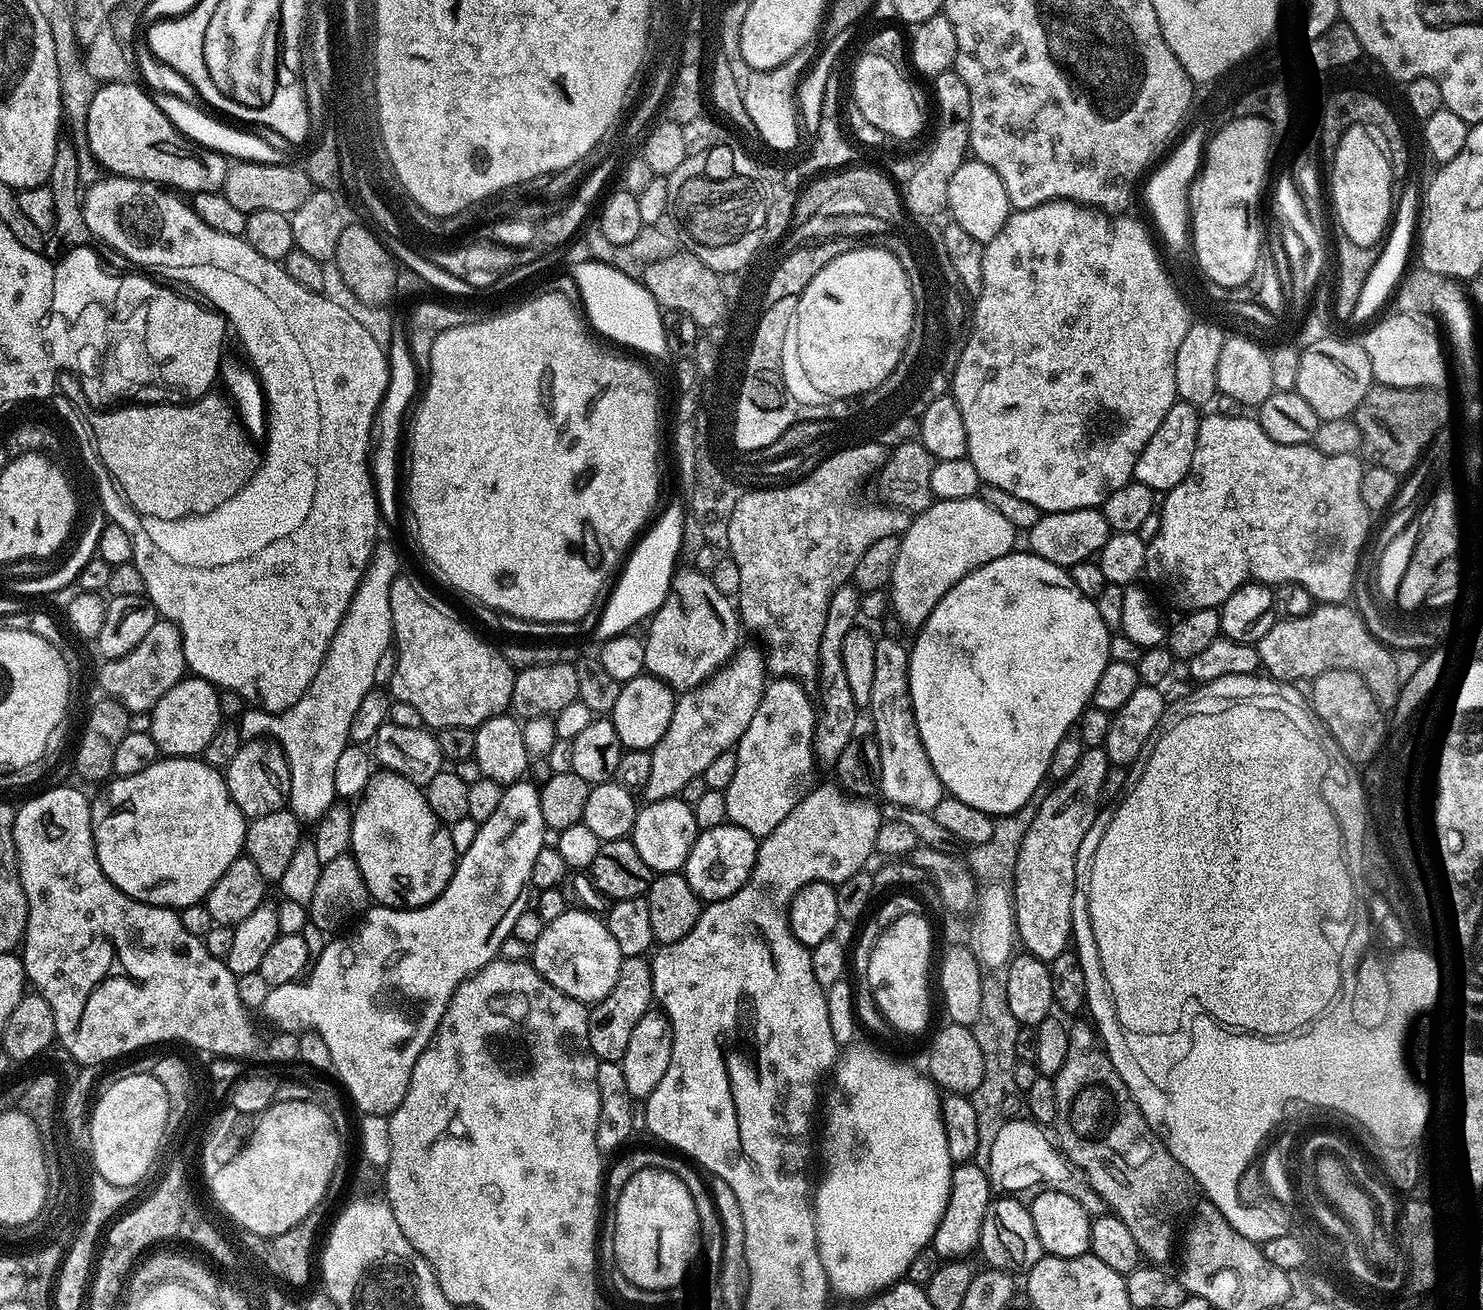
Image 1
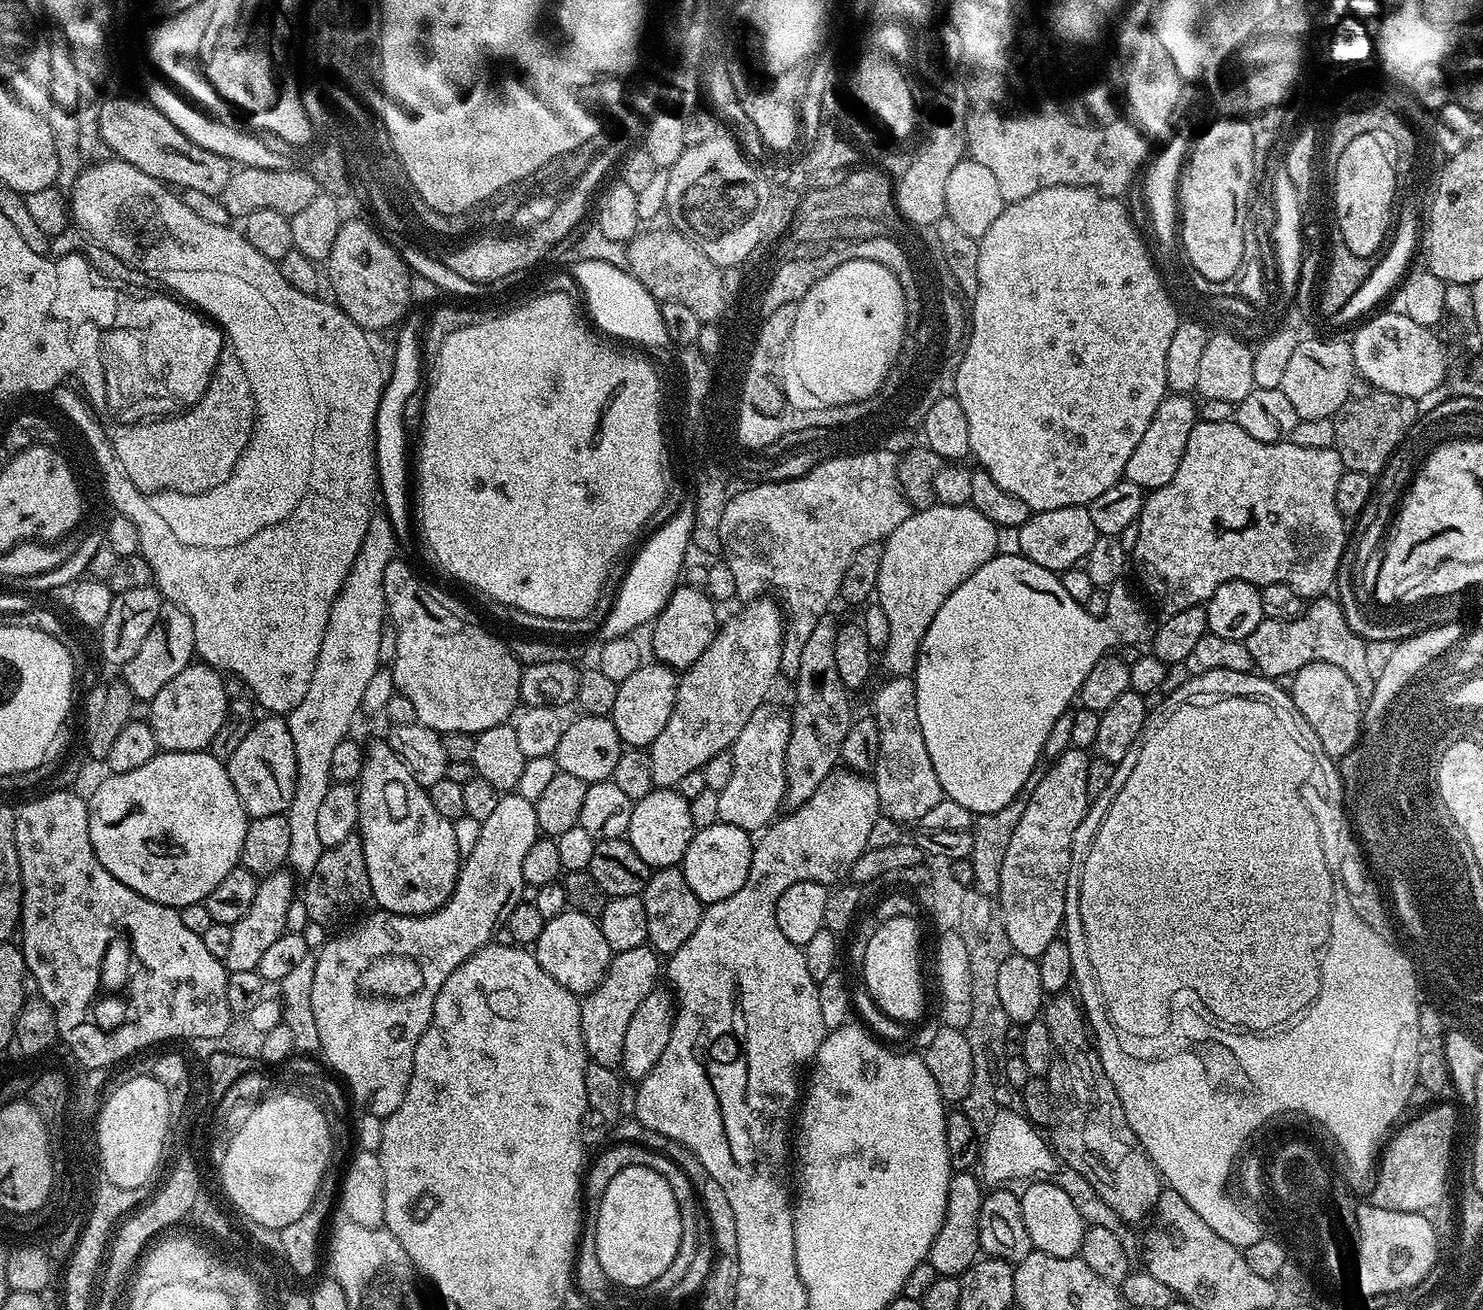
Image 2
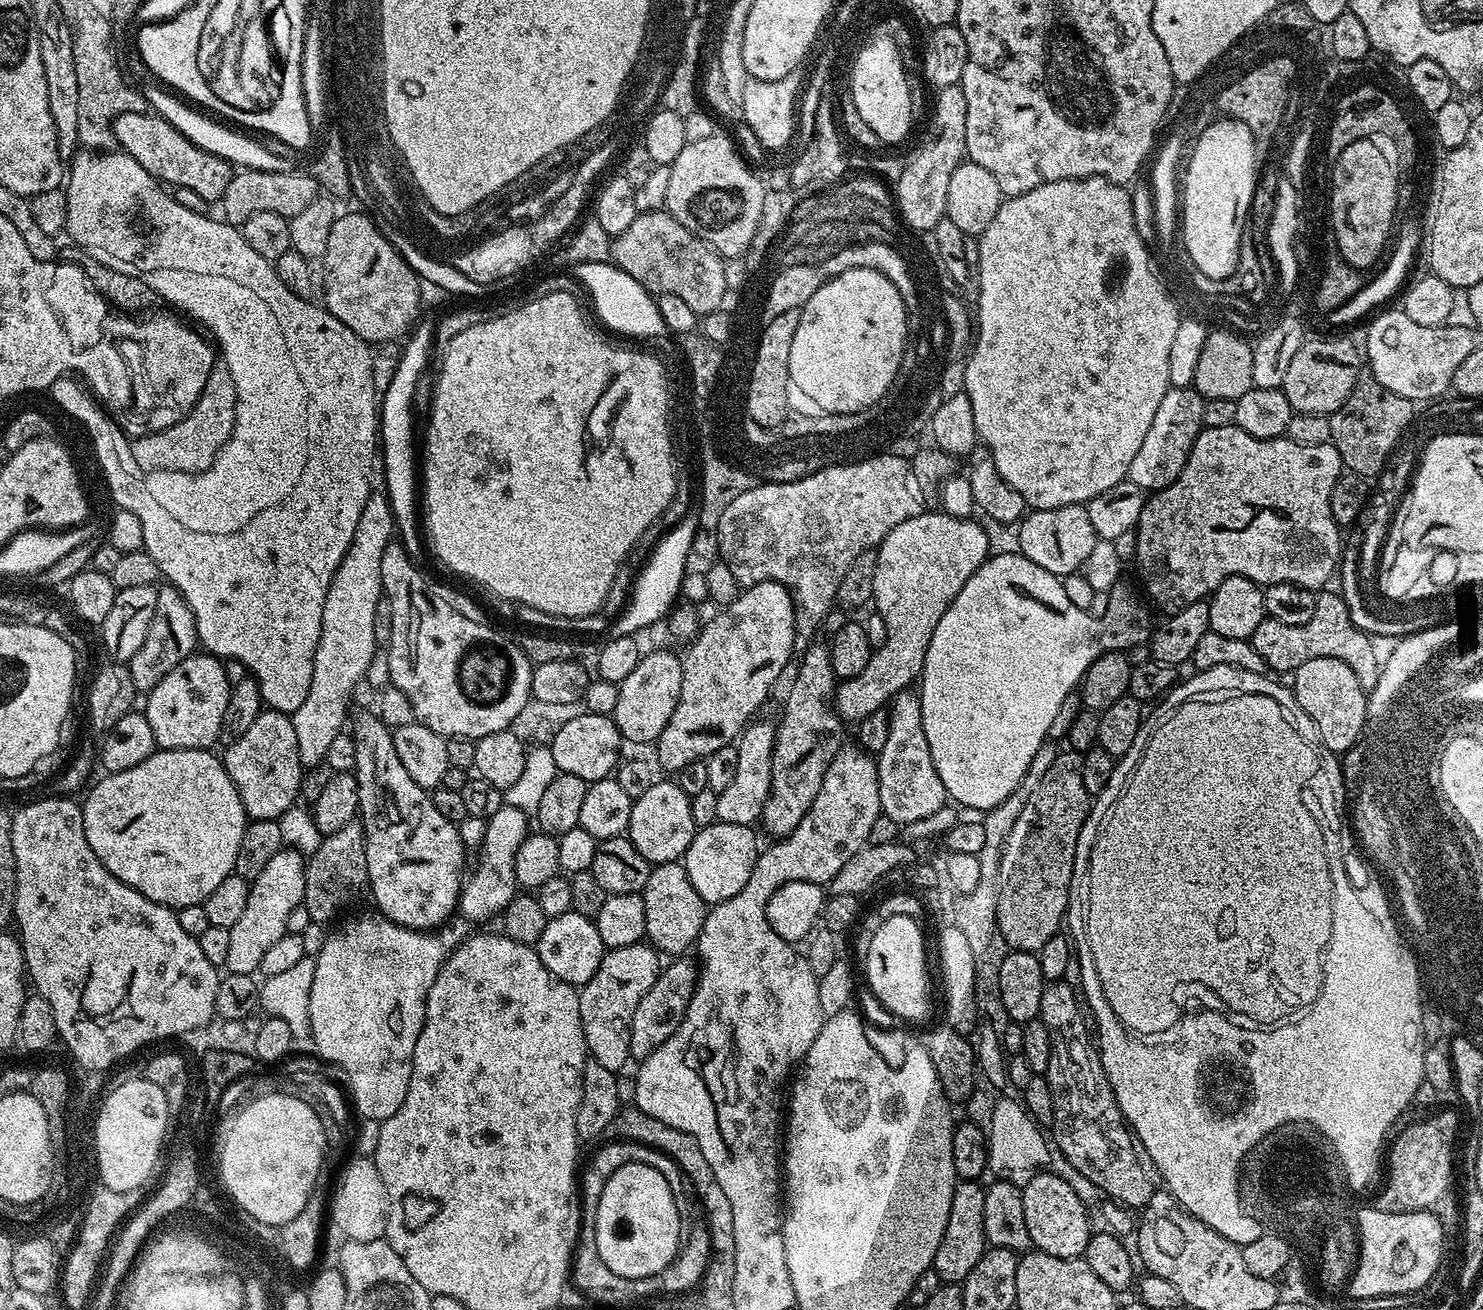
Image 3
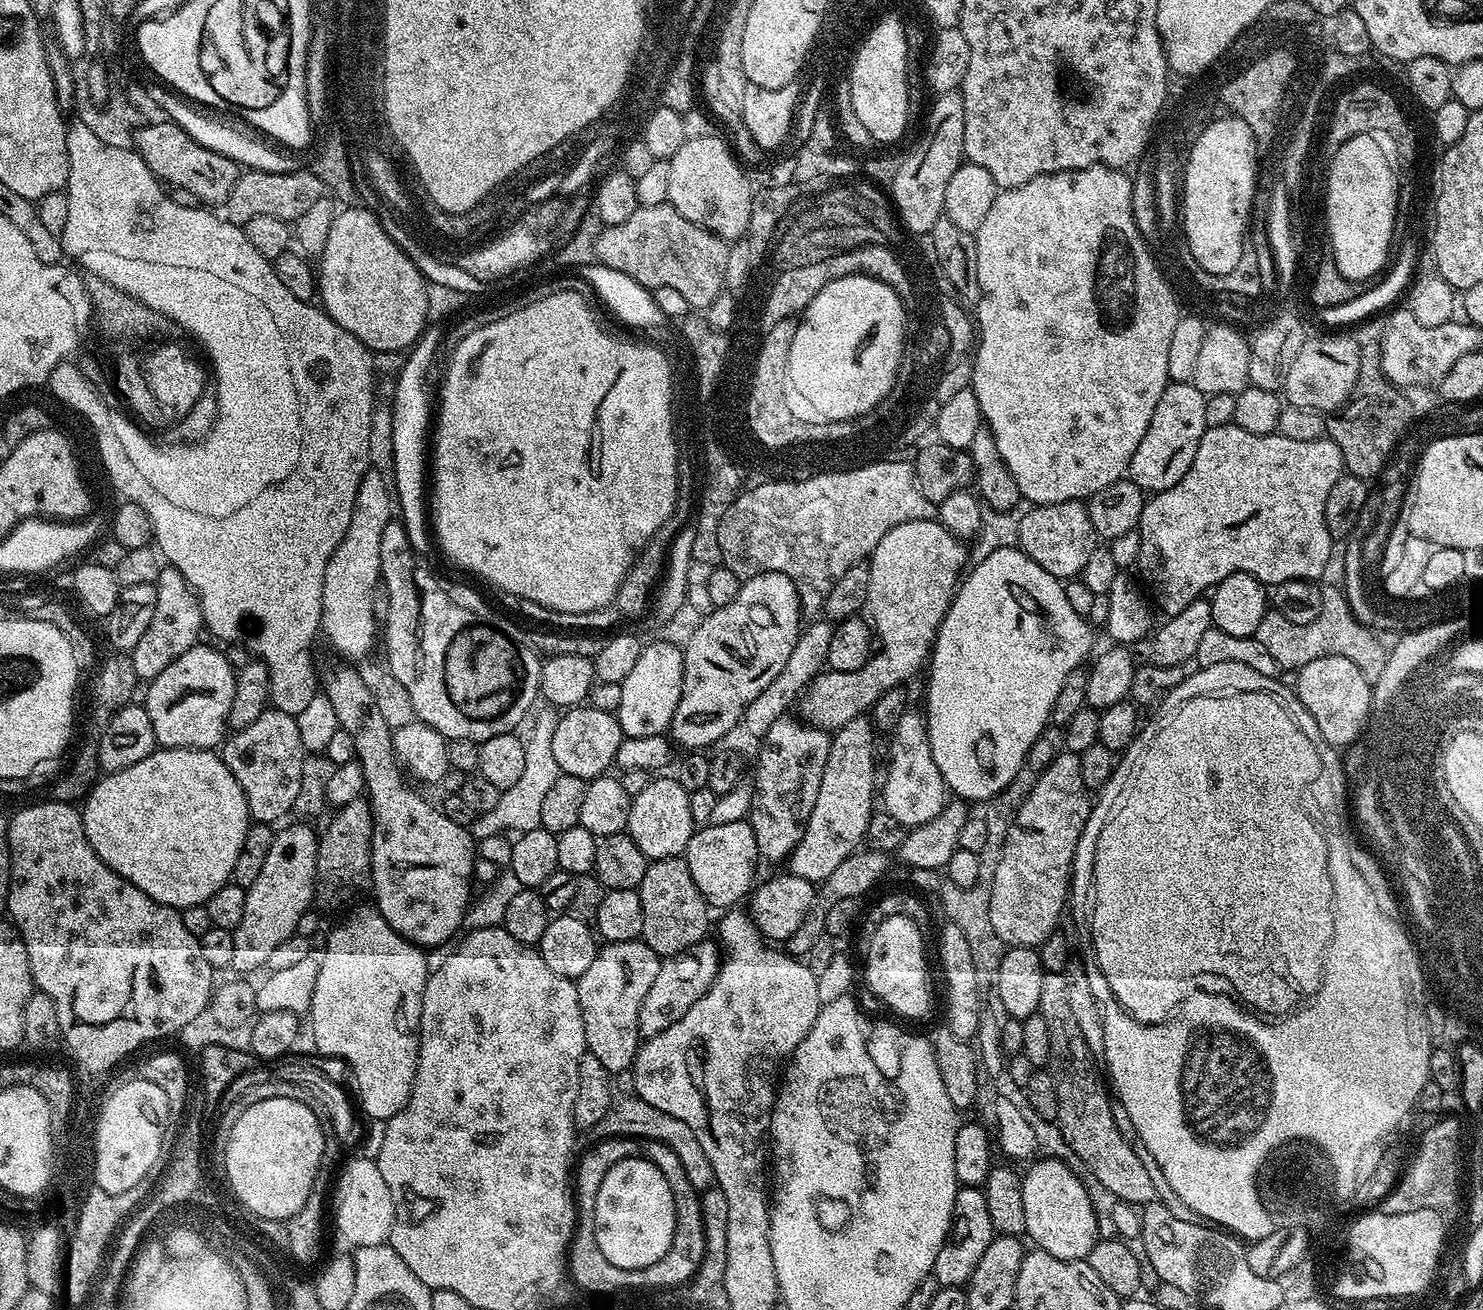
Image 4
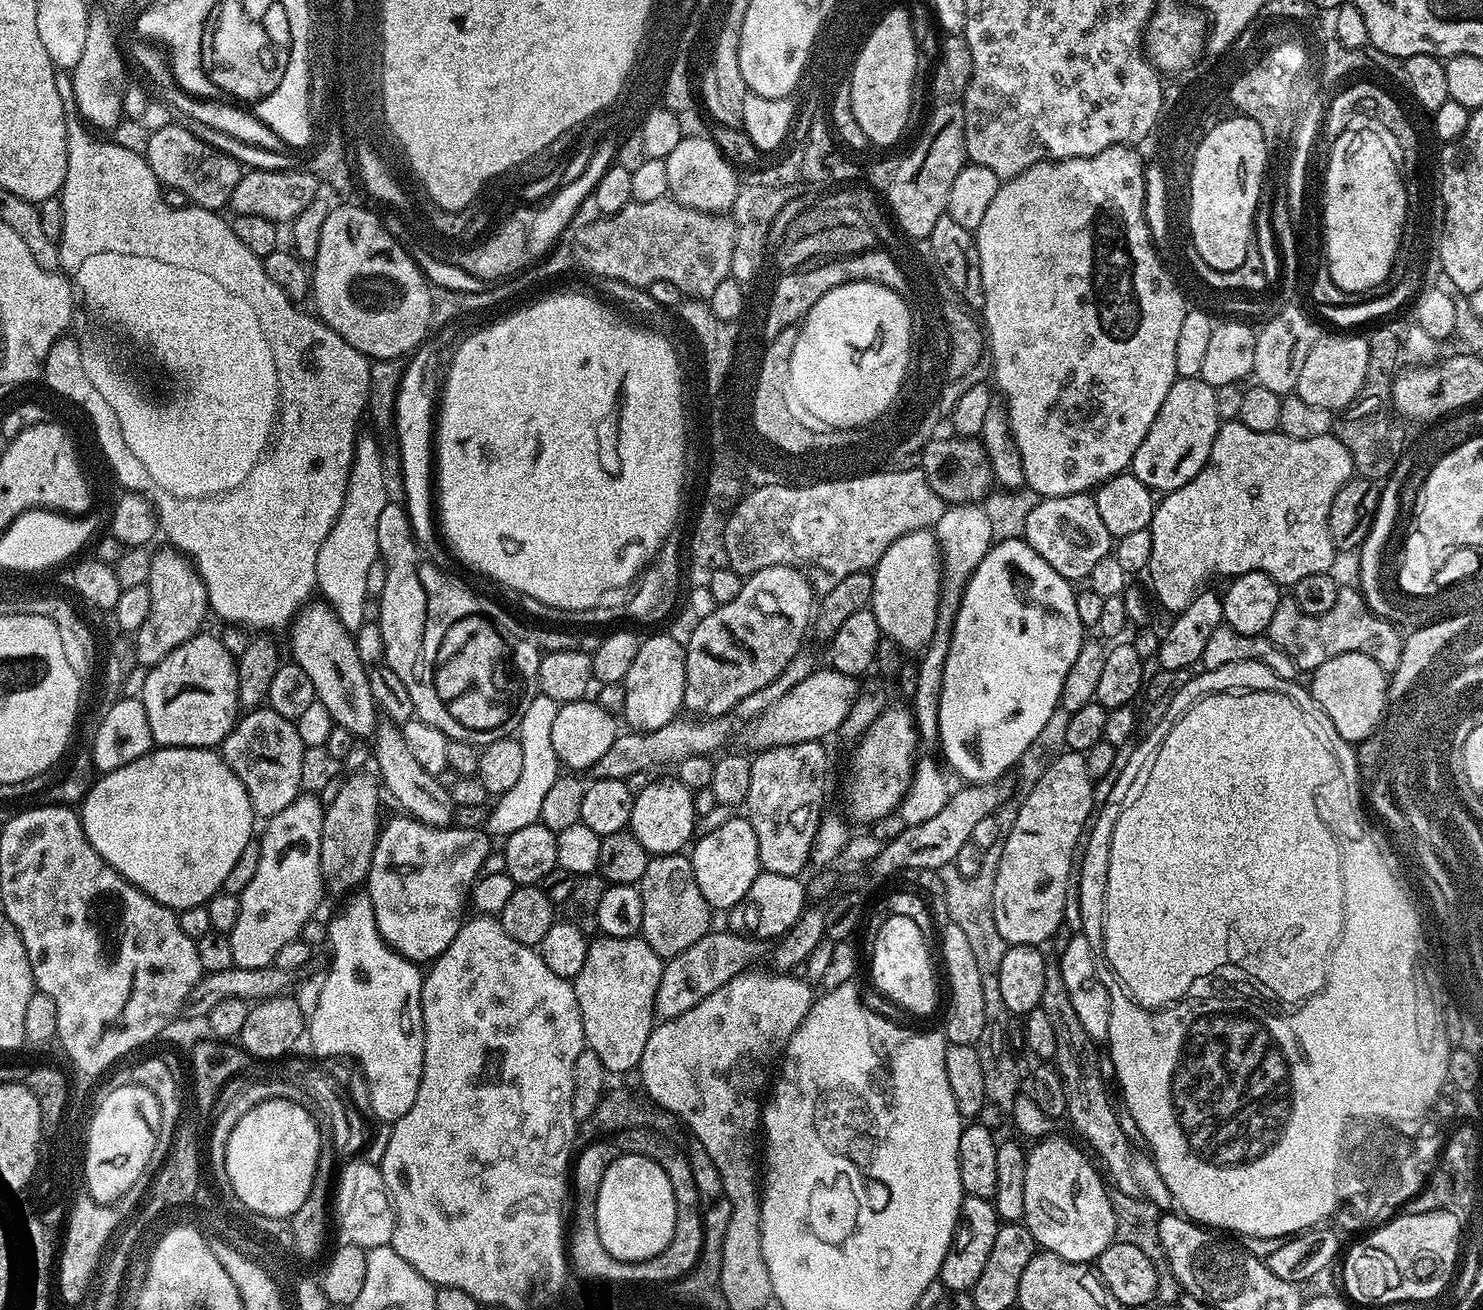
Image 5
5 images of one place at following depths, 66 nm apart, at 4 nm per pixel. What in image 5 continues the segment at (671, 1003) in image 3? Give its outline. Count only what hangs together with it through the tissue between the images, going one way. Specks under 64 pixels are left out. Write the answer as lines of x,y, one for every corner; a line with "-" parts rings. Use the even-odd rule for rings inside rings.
710,930
690,950
682,950
682,954
671,957
665,963
662,970
662,982
658,982
658,994
656,995
655,1015
661,1021
673,1020
675,1016
686,1014
702,998
714,994
726,982
730,982
735,976
747,972
753,967
755,960
760,960
769,955
770,944
765,940
762,944
748,944
751,935
741,934
731,930
716,932

